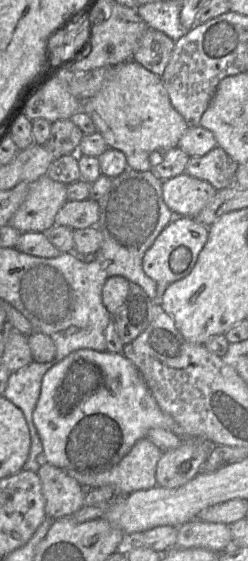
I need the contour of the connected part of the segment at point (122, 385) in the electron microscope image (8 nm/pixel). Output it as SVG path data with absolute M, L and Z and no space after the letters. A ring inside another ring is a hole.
M79 349L50 368L42 379L41 392L33 411L33 422L43 444L48 464L63 471L95 475L110 470L152 428L162 428L185 438L184 430L162 411L134 363L122 353Z

